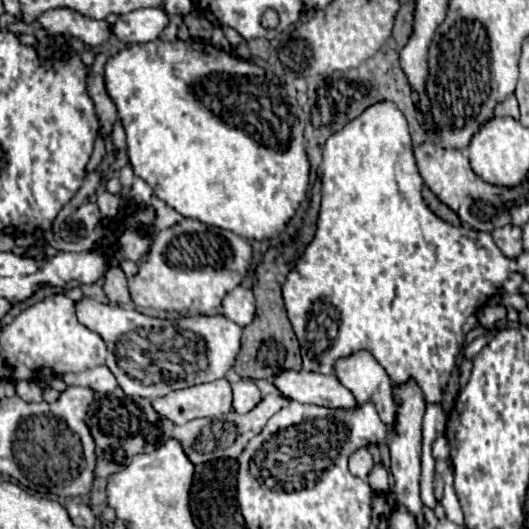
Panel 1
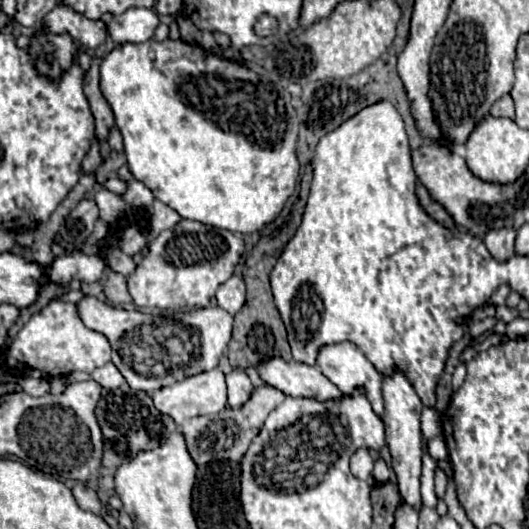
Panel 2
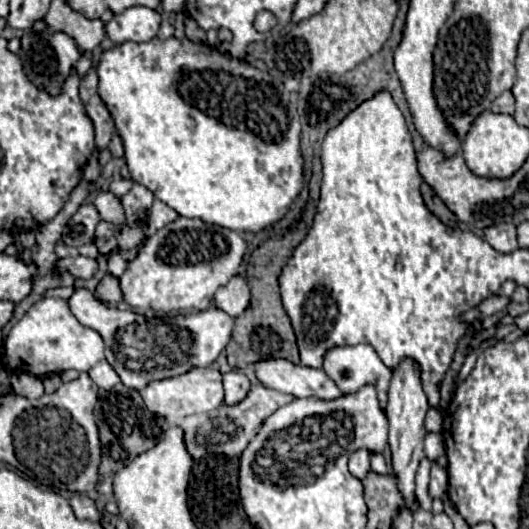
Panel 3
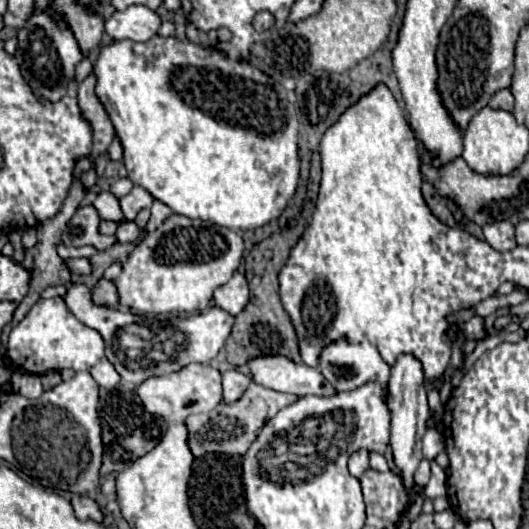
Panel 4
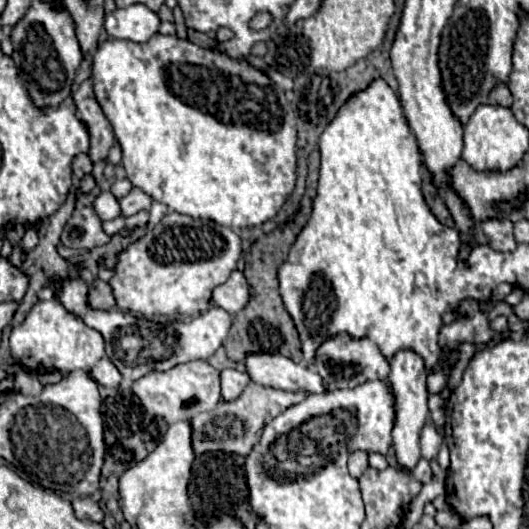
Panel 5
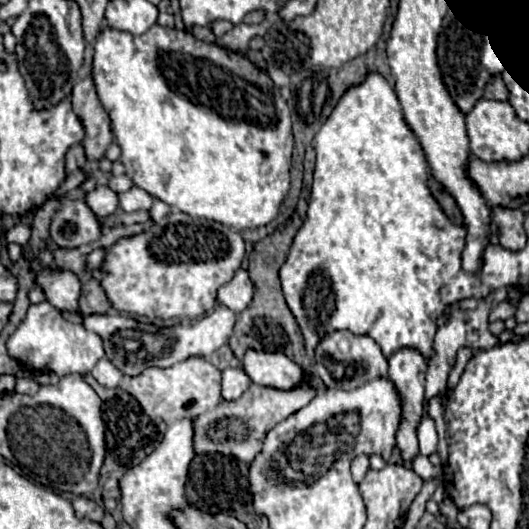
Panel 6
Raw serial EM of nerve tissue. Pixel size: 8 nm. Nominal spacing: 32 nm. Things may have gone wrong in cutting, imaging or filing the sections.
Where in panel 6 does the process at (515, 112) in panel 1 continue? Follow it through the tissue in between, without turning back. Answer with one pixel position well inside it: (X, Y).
(497, 92)

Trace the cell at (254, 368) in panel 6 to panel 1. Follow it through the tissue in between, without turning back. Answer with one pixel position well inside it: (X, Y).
(307, 388)

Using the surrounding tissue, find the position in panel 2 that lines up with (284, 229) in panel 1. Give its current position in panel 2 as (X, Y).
(275, 224)

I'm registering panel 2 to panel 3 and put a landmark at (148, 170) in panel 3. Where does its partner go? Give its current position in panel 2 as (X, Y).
(146, 170)

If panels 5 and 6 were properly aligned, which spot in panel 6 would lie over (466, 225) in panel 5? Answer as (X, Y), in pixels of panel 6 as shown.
(477, 219)

